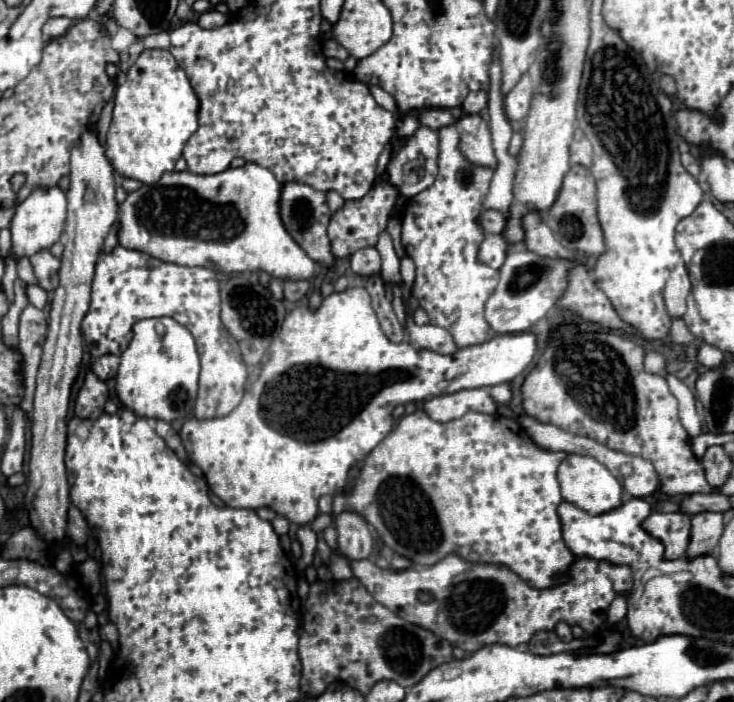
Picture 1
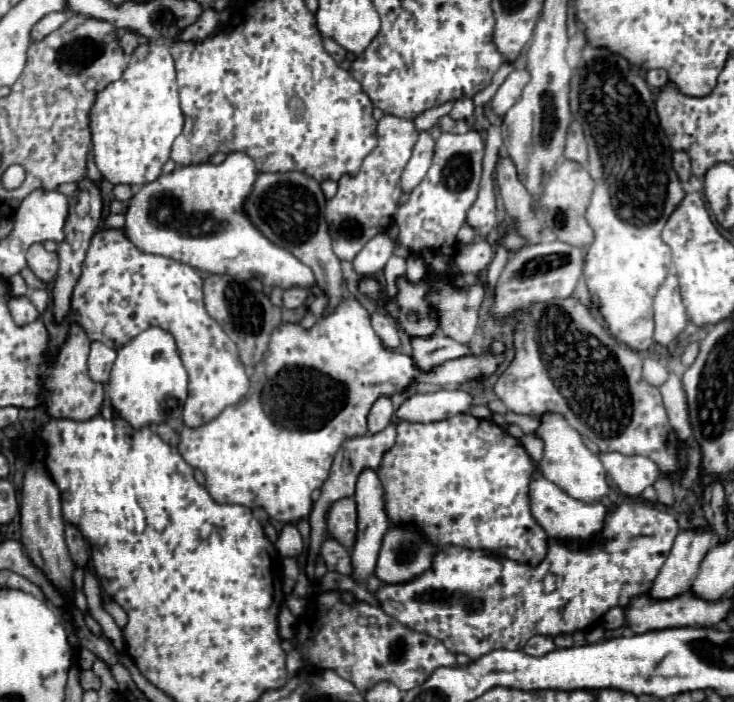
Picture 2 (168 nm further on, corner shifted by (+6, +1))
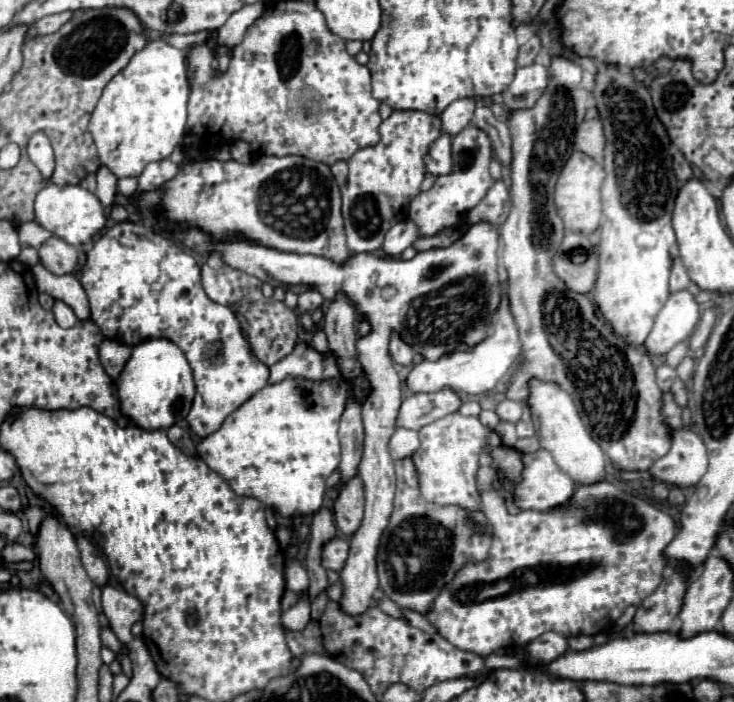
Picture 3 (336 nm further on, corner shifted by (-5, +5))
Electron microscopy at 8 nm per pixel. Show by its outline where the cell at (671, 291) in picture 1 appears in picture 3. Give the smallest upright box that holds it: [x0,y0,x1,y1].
[645,291,701,355]

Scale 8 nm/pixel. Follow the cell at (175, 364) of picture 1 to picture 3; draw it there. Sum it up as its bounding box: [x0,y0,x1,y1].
[116,339,195,429]

